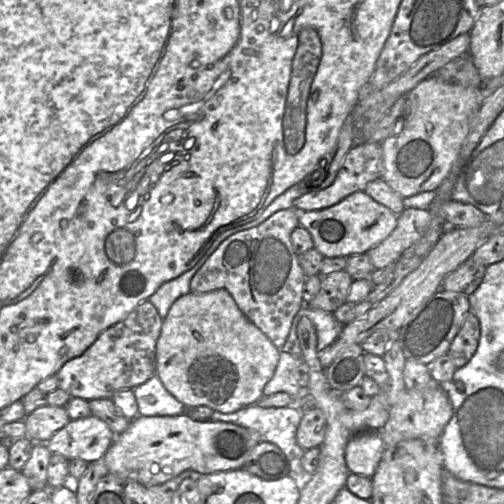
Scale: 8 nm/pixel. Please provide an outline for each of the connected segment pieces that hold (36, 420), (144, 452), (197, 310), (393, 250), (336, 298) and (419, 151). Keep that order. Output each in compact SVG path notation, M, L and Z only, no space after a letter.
M42 406L26 415L27 437L32 442L46 443L53 434L71 419L64 406Z
M186 414L150 417L139 415L130 421L129 427L115 436L103 459L109 471L108 474L132 479L146 486L162 484L183 471L206 475L242 468L252 449L262 442L261 435L254 430L227 422L194 420Z
M224 289L179 297L163 319L156 344L156 372L166 390L186 408L208 407L223 414L234 413L256 404L263 397L265 385L273 377L278 349L239 309Z
M405 208L398 215L393 232L367 254L375 269L382 269L396 262L402 254L416 244L432 221L430 210Z
M346 270L321 276L319 292L306 307L333 313L346 303L352 282L353 279Z
M429 76L407 94L407 116L402 125L382 143L382 178L401 197L436 191L458 160L462 146L472 129L472 118L481 103L481 88L448 83Z

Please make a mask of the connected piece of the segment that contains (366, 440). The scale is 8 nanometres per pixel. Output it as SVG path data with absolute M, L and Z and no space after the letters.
M365 432L351 437L345 450L350 473L371 478L383 456L385 444L380 432Z

